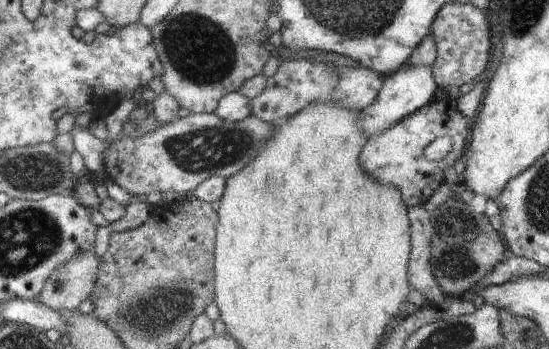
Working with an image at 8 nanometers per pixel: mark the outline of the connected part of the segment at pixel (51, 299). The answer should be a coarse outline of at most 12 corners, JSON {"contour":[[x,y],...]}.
{"contour":[[80,253],[50,277],[40,301],[63,314],[96,293],[102,258]]}

